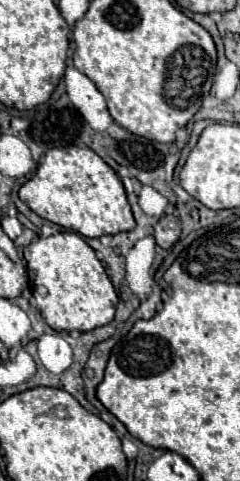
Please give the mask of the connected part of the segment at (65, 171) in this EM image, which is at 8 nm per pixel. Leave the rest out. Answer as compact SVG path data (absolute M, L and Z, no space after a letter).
M76 144L54 147L40 159L36 173L20 187L20 199L42 219L84 237L116 235L134 229L134 215L126 191L116 171L104 163L90 147Z

